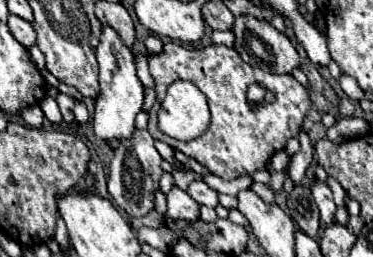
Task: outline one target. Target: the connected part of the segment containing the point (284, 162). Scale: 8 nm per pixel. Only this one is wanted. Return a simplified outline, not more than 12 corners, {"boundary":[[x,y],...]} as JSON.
{"boundary":[[276,151],[268,161],[268,171],[284,171],[290,157]]}

